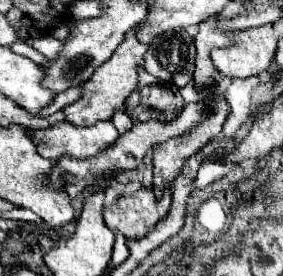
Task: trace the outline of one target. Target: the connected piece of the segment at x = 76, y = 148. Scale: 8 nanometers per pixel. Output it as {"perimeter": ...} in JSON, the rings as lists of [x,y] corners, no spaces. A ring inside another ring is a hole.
{"perimeter":[[[60,121],[60,125],[28,133],[32,133],[32,141],[36,141],[38,153],[52,161],[62,155],[90,159],[98,151],[112,145],[120,135],[112,121],[102,121],[92,127],[74,127],[66,121]]]}

